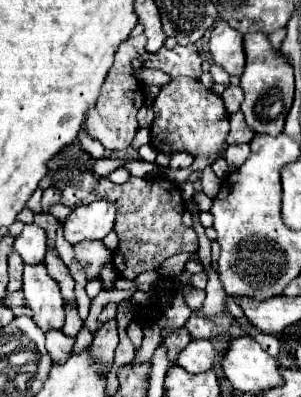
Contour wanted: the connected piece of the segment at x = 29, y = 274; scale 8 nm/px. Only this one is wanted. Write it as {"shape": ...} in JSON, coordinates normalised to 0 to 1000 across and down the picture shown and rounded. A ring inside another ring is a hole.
{"shape":[[[146,662],[80,668],[73,733],[86,743],[93,773],[113,783],[106,804],[140,834],[206,829],[213,753],[199,743],[199,723],[193,723],[186,703],[173,703],[159,693]]]}

